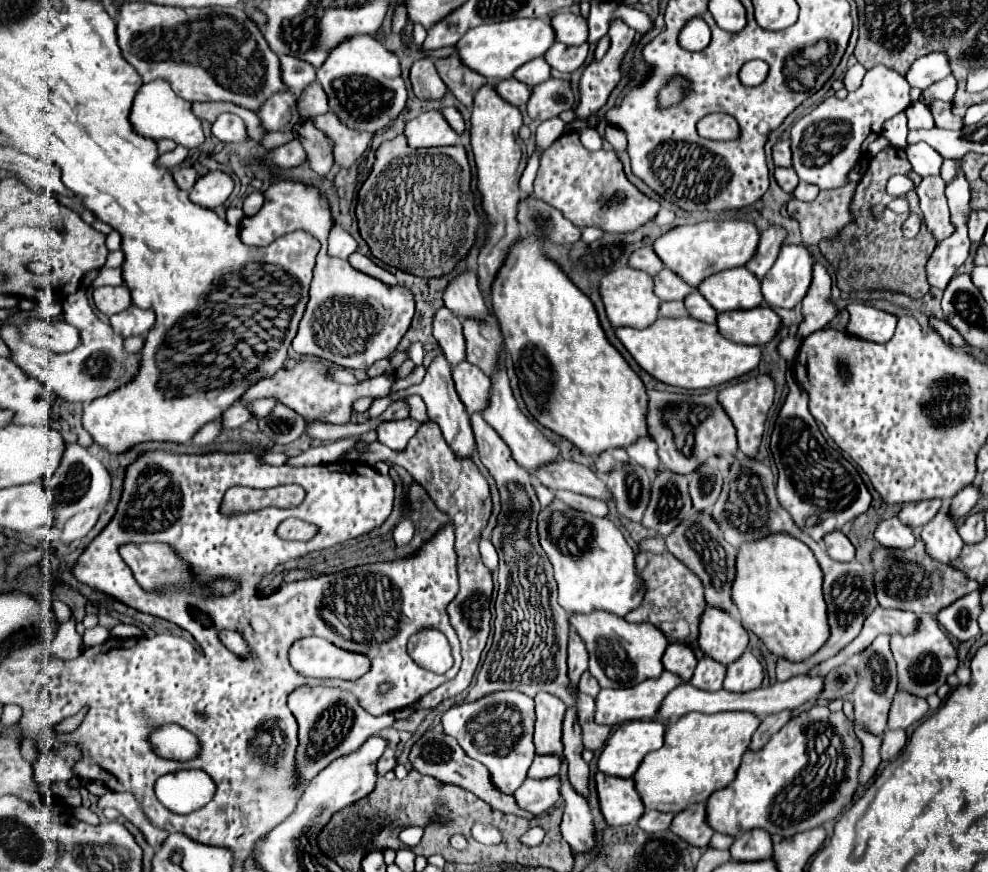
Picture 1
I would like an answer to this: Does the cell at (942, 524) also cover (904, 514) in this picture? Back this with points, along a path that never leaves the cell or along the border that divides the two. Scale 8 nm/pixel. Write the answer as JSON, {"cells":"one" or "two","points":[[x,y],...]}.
{"cells":"two","points":[[922,528],[927,526],[927,523],[937,515],[946,502]]}

